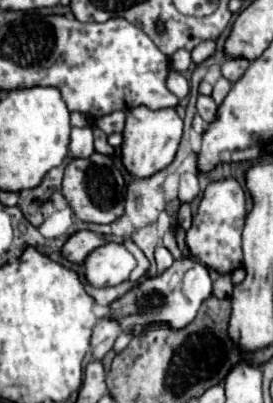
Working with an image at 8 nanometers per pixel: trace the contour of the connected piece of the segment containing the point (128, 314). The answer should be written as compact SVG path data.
M187 256L187 258L175 260L171 268L167 268L161 276L145 278L137 288L133 288L123 298L113 302L111 316L121 322L123 330L133 330L139 324L149 324L149 322L167 322L173 328L183 328L195 318L199 306L209 296L211 296L209 268L193 260L191 256Z

